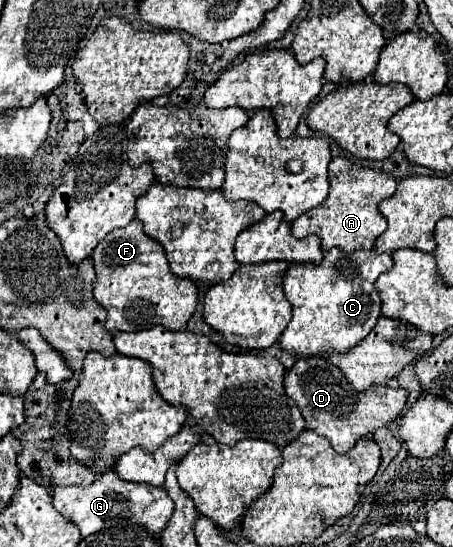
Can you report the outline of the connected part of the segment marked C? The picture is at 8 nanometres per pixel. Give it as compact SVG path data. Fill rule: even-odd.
M338 248L324 252L324 258L320 264L292 262L284 276L284 294L292 304L292 320L280 338L280 346L300 356L316 356L316 354L322 354L324 350L346 352L352 346L356 346L364 336L368 336L368 332L376 326L380 318L380 294L374 288L374 282L382 272L390 270L392 266L394 266L394 260L392 260L392 254L388 252L354 250L350 254L344 254Z

